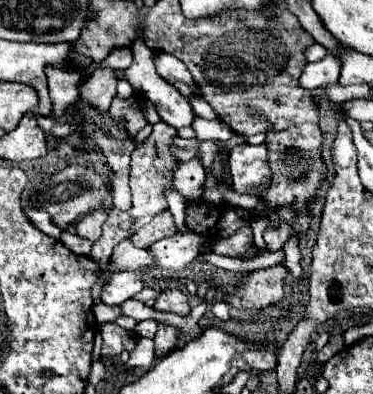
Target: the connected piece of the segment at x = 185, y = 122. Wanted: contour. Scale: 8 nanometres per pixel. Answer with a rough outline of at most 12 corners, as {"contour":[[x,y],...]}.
{"contour":[[132,44],[134,62],[114,70],[156,106],[174,128],[190,126],[188,98],[162,80],[152,50]]}

